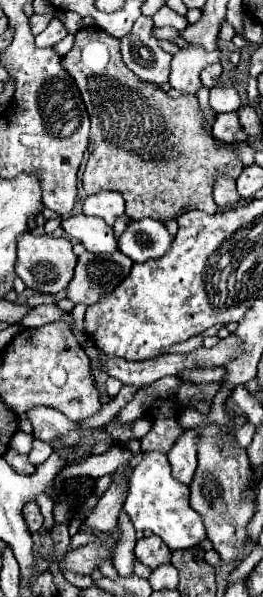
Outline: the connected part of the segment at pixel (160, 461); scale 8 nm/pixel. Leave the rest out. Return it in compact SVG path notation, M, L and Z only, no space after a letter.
M144 453L142 461L132 469L128 479L128 495L126 495L126 509L128 517L132 519L136 531L152 531L164 543L174 549L190 549L198 541L206 539L206 529L202 525L202 517L190 507L188 501L188 487L180 481L174 481L170 473L170 465L166 455L162 453Z

